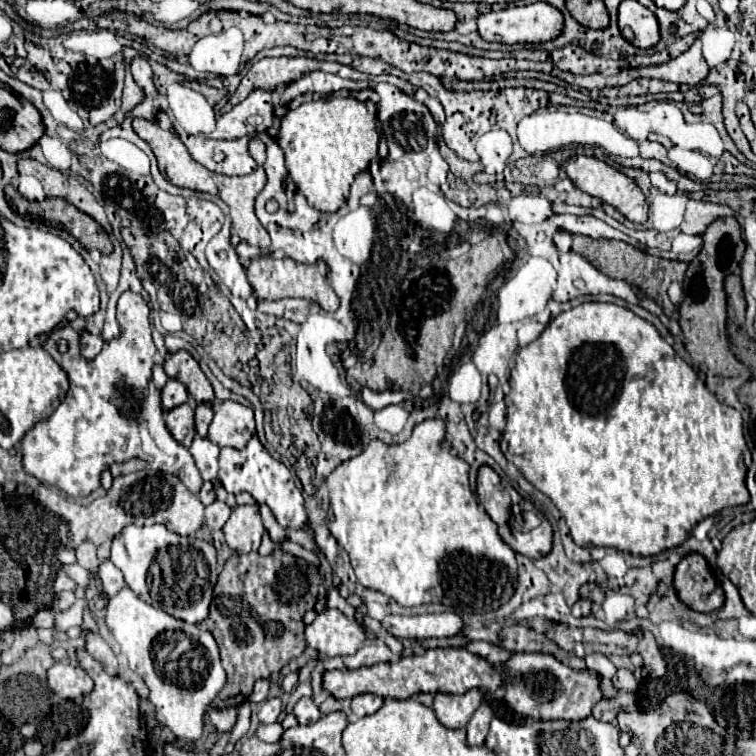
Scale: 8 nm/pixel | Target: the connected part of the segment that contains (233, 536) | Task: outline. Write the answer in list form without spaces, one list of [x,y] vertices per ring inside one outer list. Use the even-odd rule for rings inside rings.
[[[237,505],[223,527],[227,545],[237,553],[251,553],[259,549],[265,527],[261,523],[259,505]]]

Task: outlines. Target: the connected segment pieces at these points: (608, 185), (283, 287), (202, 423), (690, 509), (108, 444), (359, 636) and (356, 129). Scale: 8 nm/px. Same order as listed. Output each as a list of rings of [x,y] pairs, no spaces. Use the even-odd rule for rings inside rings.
[[[575,157],[573,161],[567,161],[565,165],[565,173],[569,175],[569,179],[585,193],[613,205],[619,213],[623,213],[629,221],[633,223],[645,223],[647,221],[647,199],[643,195],[643,191],[637,187],[637,183],[633,179],[629,179],[627,175],[623,175],[621,171],[617,171],[615,167],[609,167],[607,163],[595,159],[595,157]]]
[[[255,257],[247,267],[247,279],[255,291],[257,299],[285,299],[285,297],[305,297],[319,303],[325,311],[337,311],[339,297],[335,295],[333,287],[329,285],[327,277],[317,269],[317,265],[303,265],[289,257]]]
[[[199,403],[195,409],[195,423],[197,423],[197,435],[205,437],[207,435],[207,427],[213,419],[213,407],[211,403]]]
[[[585,301],[569,311],[557,315],[545,331],[527,347],[521,347],[515,357],[515,367],[511,369],[511,391],[504,400],[507,408],[506,427],[500,439],[500,448],[515,467],[531,481],[539,491],[543,491],[553,505],[561,511],[571,531],[571,537],[577,545],[595,545],[595,547],[615,547],[619,551],[629,551],[631,555],[657,555],[665,549],[681,545],[689,537],[689,529],[695,527],[701,519],[735,505],[749,503],[749,491],[745,487],[747,465],[743,463],[745,439],[743,439],[743,419],[741,413],[729,405],[725,405],[723,396],[737,396],[739,388],[751,377],[745,371],[741,376],[721,378],[716,392],[709,392],[706,387],[706,375],[691,369],[659,331],[637,317],[627,307],[619,307],[615,303],[591,303]]]
[[[125,291],[117,303],[117,321],[121,325],[121,335],[109,341],[91,361],[81,355],[79,335],[71,327],[55,329],[43,343],[43,349],[67,373],[69,391],[61,405],[45,421],[37,421],[21,439],[23,471],[49,487],[65,491],[69,497],[87,497],[101,487],[101,473],[111,463],[143,459],[157,467],[165,465],[165,473],[177,475],[191,493],[199,493],[203,479],[191,453],[169,433],[163,419],[161,391],[151,379],[153,355],[157,349],[151,339],[147,301],[133,291]],[[57,339],[69,341],[67,353],[57,353]],[[143,425],[149,435],[165,435],[165,463],[155,461],[155,455],[143,451],[139,435]]]
[[[325,609],[309,627],[305,627],[305,639],[307,645],[319,653],[337,657],[357,653],[365,645],[367,633],[363,625],[355,619],[351,621],[339,609]]]
[[[333,97],[301,103],[295,109],[289,109],[281,119],[281,129],[277,137],[279,147],[285,153],[285,165],[295,181],[297,189],[307,197],[307,203],[317,211],[337,211],[349,195],[349,187],[355,175],[369,167],[369,163],[378,156],[379,133],[375,129],[375,119],[367,111],[365,103],[351,97]]]

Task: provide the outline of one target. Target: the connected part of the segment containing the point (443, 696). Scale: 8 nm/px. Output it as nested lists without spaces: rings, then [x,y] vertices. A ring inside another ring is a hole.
[[[471,689],[463,695],[449,695],[449,693],[437,693],[433,711],[441,725],[451,729],[465,729],[471,721],[473,713],[481,705],[481,691]]]

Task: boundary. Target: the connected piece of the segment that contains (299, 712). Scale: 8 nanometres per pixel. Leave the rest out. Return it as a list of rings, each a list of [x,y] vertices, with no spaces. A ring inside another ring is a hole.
[[[303,697],[303,699],[299,699],[299,703],[295,705],[293,713],[295,713],[297,721],[303,723],[303,725],[315,723],[315,721],[321,717],[321,711],[319,711],[319,707],[313,703],[311,697]]]

